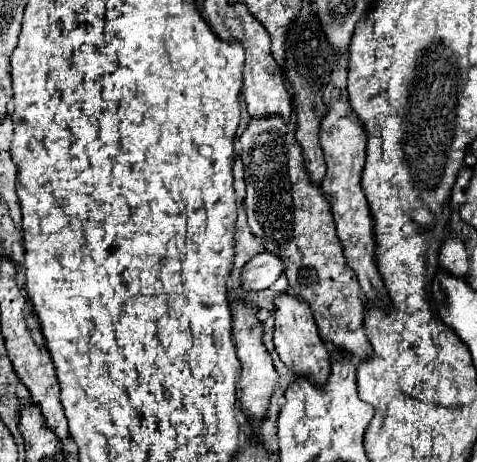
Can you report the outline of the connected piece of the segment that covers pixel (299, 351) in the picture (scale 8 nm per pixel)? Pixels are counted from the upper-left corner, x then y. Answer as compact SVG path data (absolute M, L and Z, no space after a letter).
M281 293L273 299L273 305L275 305L275 327L273 327L273 343L275 343L275 351L277 355L281 357L281 361L293 369L295 373L307 373L317 385L321 385L329 371L331 371L331 359L329 359L329 353L319 337L319 331L317 331L317 323L313 319L313 313L309 309L309 305L291 295L291 293Z

